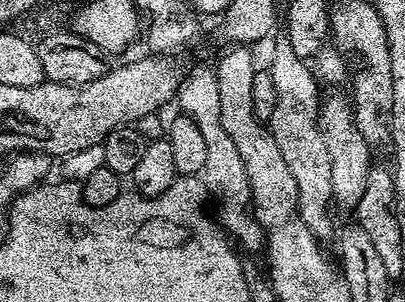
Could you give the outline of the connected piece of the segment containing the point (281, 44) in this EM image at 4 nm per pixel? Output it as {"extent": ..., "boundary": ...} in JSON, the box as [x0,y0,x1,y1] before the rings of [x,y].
{"extent":[269,37,333,241],"boundary":[[[279,37],[271,51],[271,67],[269,66],[273,89],[277,89],[269,130],[273,141],[277,141],[277,149],[281,149],[285,165],[289,165],[289,173],[293,173],[293,181],[297,181],[299,219],[315,234],[316,239],[326,241],[331,235],[331,219],[327,214],[333,211],[329,177],[331,162],[329,149],[319,131],[320,84],[316,72],[307,67],[310,67],[308,60],[297,57],[297,53],[293,53],[293,45],[289,45],[285,37]]]}

